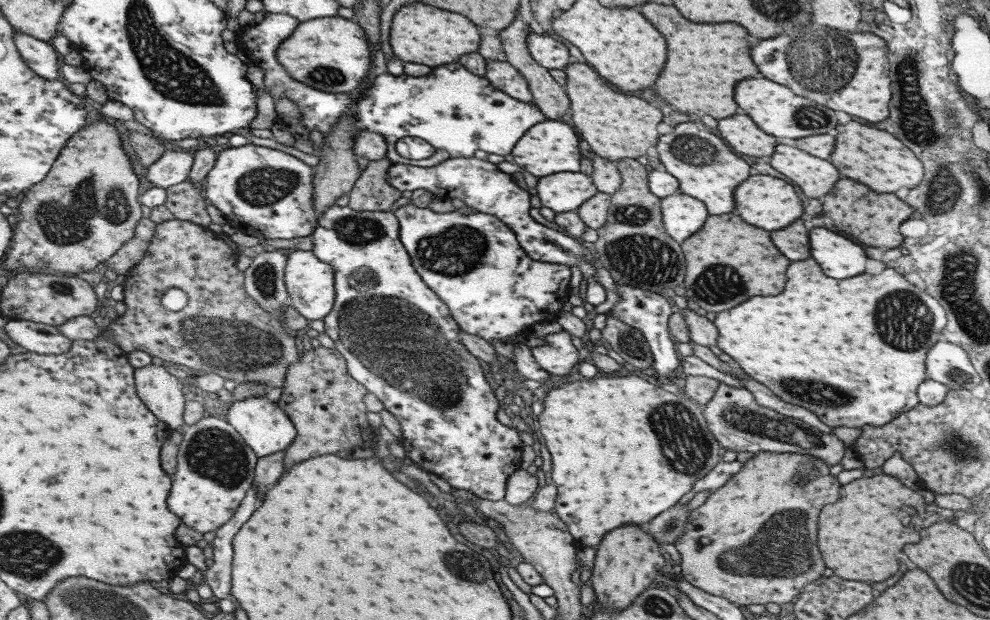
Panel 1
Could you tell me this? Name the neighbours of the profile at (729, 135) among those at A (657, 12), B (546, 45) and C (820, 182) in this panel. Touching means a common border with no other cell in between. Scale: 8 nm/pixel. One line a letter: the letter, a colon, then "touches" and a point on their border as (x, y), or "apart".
A: touches (727, 116)
B: apart
C: touches (773, 149)

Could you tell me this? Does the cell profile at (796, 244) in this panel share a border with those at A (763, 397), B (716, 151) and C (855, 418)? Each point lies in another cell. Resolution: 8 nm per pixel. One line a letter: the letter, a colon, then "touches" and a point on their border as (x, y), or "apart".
A: apart
B: apart
C: touches (799, 259)

